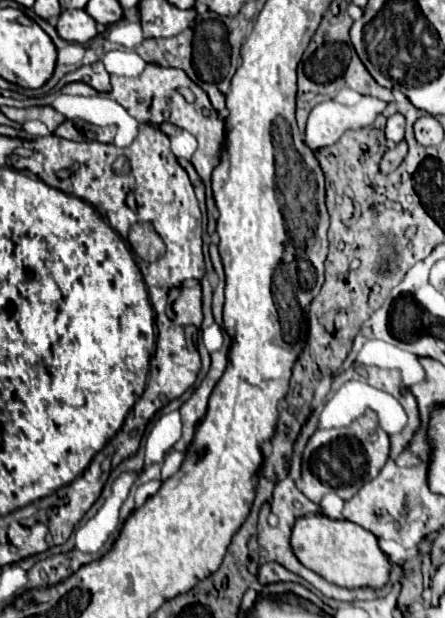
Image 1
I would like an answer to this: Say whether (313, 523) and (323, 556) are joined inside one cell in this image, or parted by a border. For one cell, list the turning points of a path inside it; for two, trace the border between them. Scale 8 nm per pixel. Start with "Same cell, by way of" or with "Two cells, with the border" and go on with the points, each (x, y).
Same cell, by way of (321, 553)

